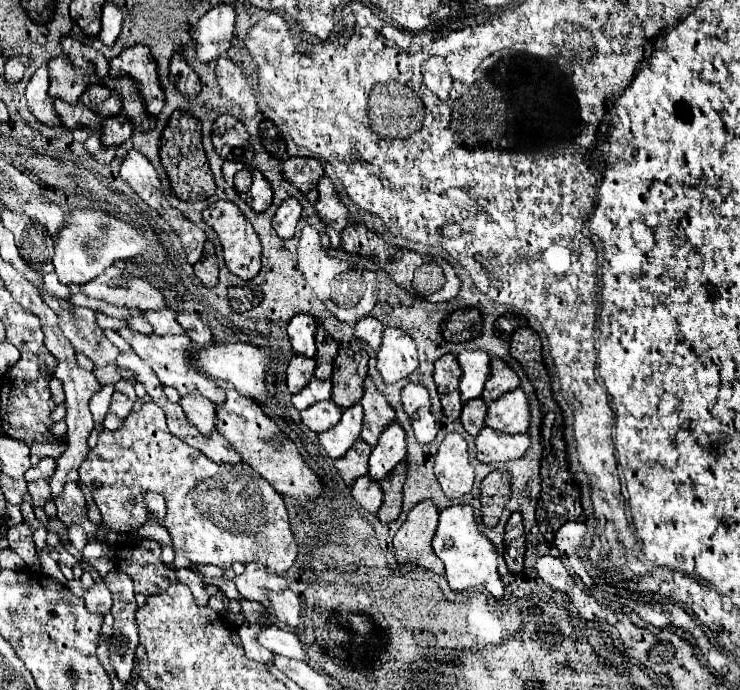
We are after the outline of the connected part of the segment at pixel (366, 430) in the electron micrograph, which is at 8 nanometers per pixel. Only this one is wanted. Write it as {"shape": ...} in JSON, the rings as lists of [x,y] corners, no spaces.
{"shape":[[[366,376],[364,380],[364,396],[360,400],[364,408],[364,428],[362,428],[362,438],[374,446],[378,442],[380,432],[394,420],[394,408],[386,400],[386,396],[374,386],[374,380]]]}

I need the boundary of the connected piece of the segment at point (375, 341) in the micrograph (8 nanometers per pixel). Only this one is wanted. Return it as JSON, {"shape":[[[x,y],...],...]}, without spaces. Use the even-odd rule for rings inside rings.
{"shape":[[[364,316],[362,320],[356,322],[356,336],[364,338],[376,352],[380,348],[382,332],[384,332],[384,324],[380,324],[380,320],[376,320],[372,316]]]}

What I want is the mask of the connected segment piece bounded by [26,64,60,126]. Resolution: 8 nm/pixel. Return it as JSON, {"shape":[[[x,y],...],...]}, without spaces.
{"shape":[[[40,66],[32,80],[28,82],[26,88],[26,100],[28,100],[28,108],[32,110],[32,114],[48,124],[48,126],[60,126],[60,118],[56,116],[54,110],[54,100],[48,96],[48,66]]]}

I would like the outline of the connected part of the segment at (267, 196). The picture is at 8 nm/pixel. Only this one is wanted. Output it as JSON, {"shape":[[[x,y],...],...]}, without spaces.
{"shape":[[[254,168],[250,171],[252,173],[252,185],[248,192],[241,195],[241,197],[252,206],[252,210],[262,212],[262,210],[266,210],[270,206],[270,204],[264,204],[264,202],[272,202],[273,192],[260,171]]]}

